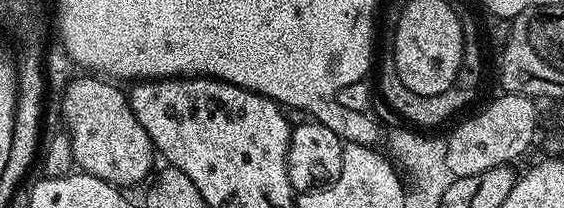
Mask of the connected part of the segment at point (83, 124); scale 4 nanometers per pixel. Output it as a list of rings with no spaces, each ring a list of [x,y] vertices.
[[[87,78],[91,79],[72,79],[61,97],[63,119],[67,122],[65,131],[71,137],[75,167],[106,183],[114,183],[120,189],[128,189],[152,174],[151,166],[157,160],[157,152],[149,133],[145,133],[141,121],[137,121],[133,113],[128,92],[106,78]]]

